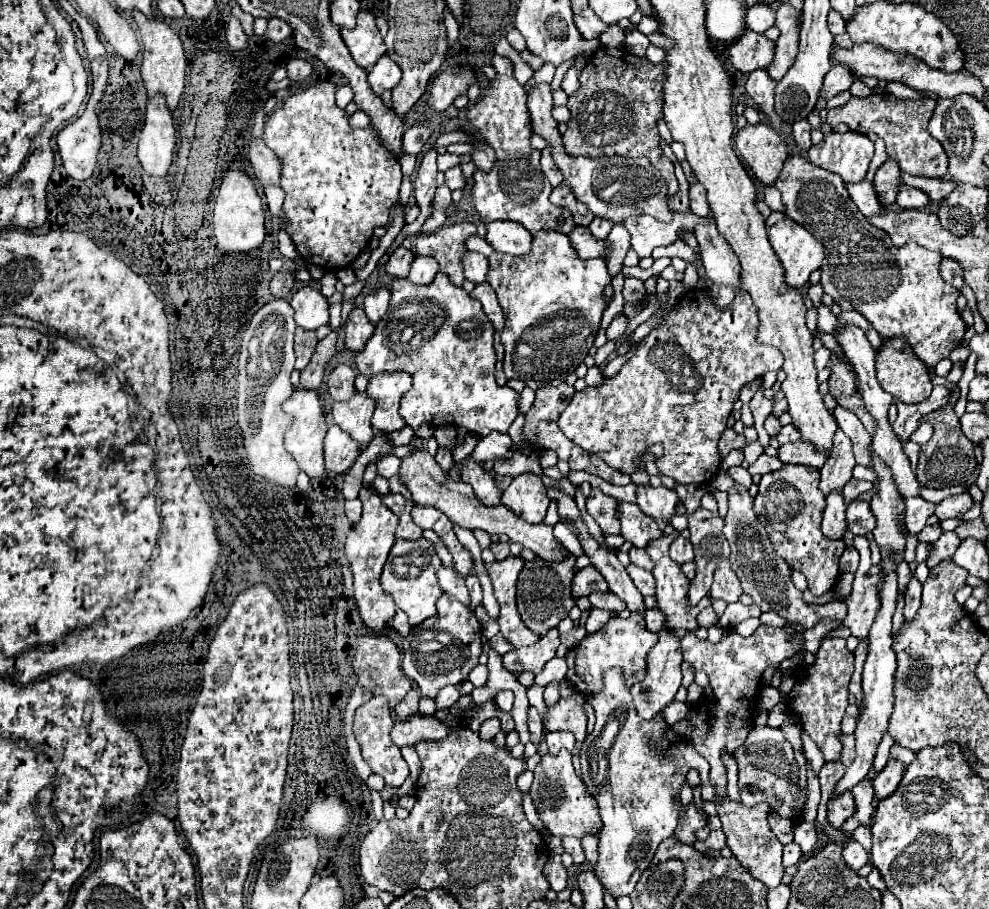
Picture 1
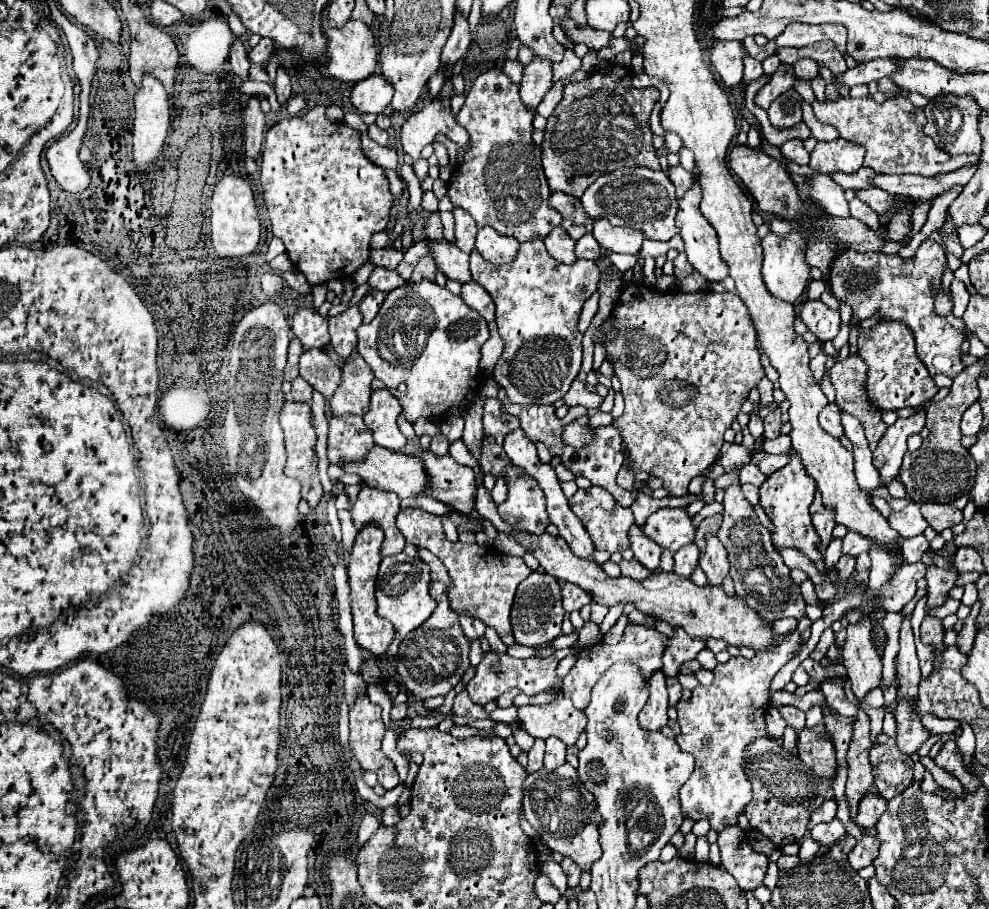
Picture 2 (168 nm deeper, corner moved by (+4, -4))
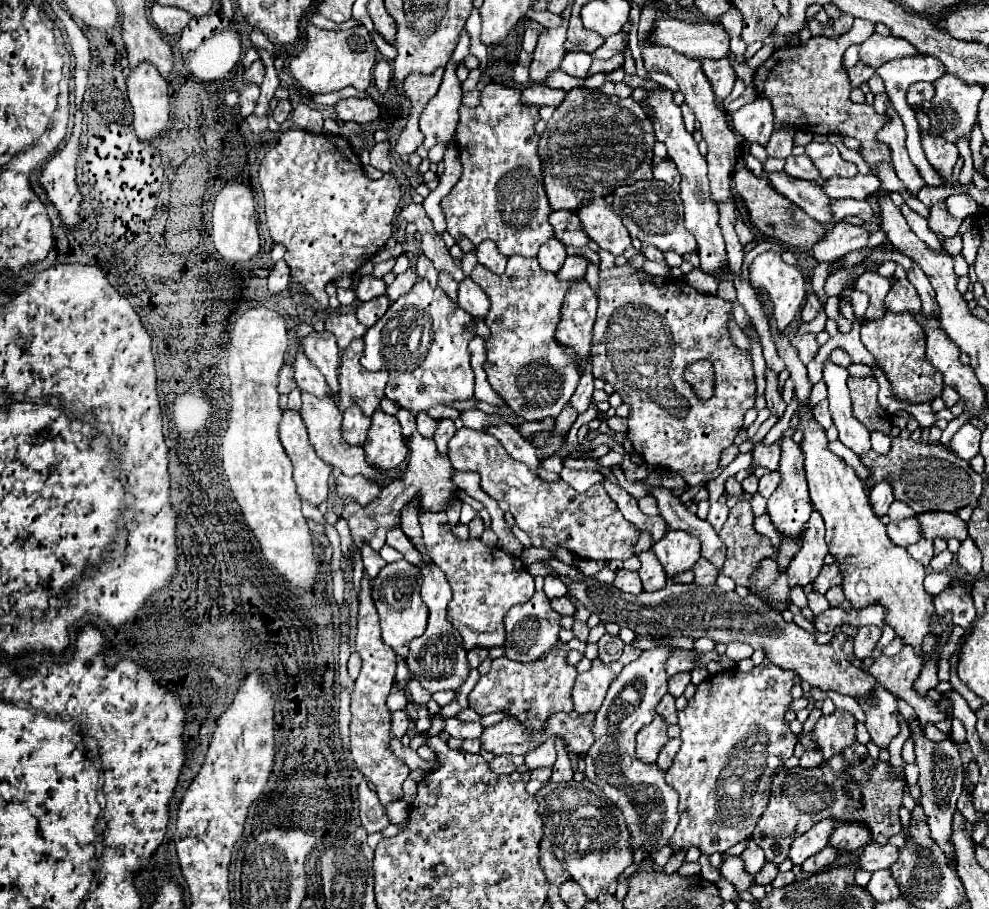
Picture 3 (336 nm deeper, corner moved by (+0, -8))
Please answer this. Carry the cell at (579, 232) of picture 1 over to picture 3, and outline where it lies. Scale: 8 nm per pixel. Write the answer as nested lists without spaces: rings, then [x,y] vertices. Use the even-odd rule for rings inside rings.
[[[551,238],[547,240],[541,248],[539,248],[539,254],[537,254],[537,260],[541,264],[543,270],[547,272],[559,272],[563,262],[565,262],[567,254],[565,254],[565,246],[563,242],[559,242],[557,238]]]

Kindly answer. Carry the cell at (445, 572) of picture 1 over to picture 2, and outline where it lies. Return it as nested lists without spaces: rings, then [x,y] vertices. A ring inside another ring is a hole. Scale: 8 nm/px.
[[[421,548],[419,558],[429,564],[429,568],[431,568],[431,580],[433,580],[433,582],[441,582],[441,584],[445,584],[447,588],[451,586],[451,576],[449,576],[447,568],[441,564],[441,560],[437,560],[437,556],[433,556],[429,550]]]

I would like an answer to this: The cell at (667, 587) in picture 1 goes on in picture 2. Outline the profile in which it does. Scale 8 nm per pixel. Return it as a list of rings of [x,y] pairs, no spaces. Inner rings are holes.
[[[673,628],[673,636],[667,638],[669,644],[665,648],[663,656],[663,672],[665,676],[677,676],[679,666],[691,658],[697,656],[699,650],[705,648],[705,642],[701,638],[693,638],[687,632],[681,632],[681,628]]]

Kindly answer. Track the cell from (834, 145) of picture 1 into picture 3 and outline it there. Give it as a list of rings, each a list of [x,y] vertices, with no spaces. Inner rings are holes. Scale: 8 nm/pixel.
[[[811,142],[805,146],[805,154],[817,166],[823,180],[833,178],[833,176],[855,176],[857,174],[857,166],[843,160],[839,150],[831,142]]]

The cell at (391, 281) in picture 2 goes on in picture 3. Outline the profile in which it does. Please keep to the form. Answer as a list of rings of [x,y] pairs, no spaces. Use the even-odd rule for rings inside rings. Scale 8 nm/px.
[[[361,276],[359,282],[355,284],[355,294],[357,294],[357,300],[367,302],[375,296],[385,294],[385,282],[375,276]]]

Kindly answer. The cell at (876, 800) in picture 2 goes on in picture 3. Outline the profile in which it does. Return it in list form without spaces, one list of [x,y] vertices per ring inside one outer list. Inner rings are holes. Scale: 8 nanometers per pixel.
[[[837,824],[829,836],[829,844],[839,852],[853,852],[869,842],[869,830],[863,824]]]

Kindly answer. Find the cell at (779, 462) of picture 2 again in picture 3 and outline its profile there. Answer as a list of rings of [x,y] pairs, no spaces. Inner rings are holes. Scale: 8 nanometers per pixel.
[[[769,472],[769,474],[761,476],[759,478],[759,494],[763,498],[769,498],[773,494],[773,490],[779,486],[779,480],[781,480],[781,476],[777,472]]]

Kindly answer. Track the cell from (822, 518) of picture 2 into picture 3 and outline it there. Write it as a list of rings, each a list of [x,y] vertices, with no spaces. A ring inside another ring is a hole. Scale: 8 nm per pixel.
[[[813,510],[807,524],[807,532],[803,532],[801,540],[803,540],[803,546],[787,568],[789,588],[795,588],[795,586],[805,588],[817,578],[817,574],[823,568],[823,558],[827,556],[829,550],[825,544],[825,524],[819,512]]]

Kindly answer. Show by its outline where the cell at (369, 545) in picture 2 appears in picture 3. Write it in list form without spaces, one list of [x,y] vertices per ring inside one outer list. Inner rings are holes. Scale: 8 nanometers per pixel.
[[[367,576],[361,580],[361,600],[359,600],[359,624],[357,624],[357,636],[355,636],[355,652],[361,656],[361,674],[355,680],[355,690],[351,694],[351,756],[355,760],[357,770],[375,786],[375,792],[379,796],[379,802],[385,806],[389,802],[401,800],[403,790],[401,784],[409,776],[409,766],[401,762],[393,752],[391,752],[391,712],[385,704],[393,680],[395,680],[395,664],[397,656],[381,642],[381,630],[379,630],[379,616],[375,610],[375,604],[371,600],[371,582]]]

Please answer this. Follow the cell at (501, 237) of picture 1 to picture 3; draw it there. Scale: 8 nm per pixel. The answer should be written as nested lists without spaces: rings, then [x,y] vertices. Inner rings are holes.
[[[485,240],[477,246],[477,260],[481,266],[489,268],[495,274],[501,274],[507,264],[507,258],[501,256],[501,252],[497,250],[497,246],[491,240]]]

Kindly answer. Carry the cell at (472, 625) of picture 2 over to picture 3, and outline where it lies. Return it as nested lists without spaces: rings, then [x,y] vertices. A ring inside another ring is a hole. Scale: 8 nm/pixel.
[[[473,648],[467,652],[467,660],[469,660],[469,668],[479,668],[479,664],[483,660],[487,660],[489,650],[487,648]]]

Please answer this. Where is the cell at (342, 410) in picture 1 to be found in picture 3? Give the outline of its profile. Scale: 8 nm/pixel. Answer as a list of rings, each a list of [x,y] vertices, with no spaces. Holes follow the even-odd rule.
[[[357,338],[341,356],[341,368],[339,368],[339,400],[337,408],[347,410],[349,406],[357,404],[363,414],[369,418],[383,400],[383,390],[387,384],[387,372],[369,372],[359,364],[359,358],[363,354],[363,340]]]

